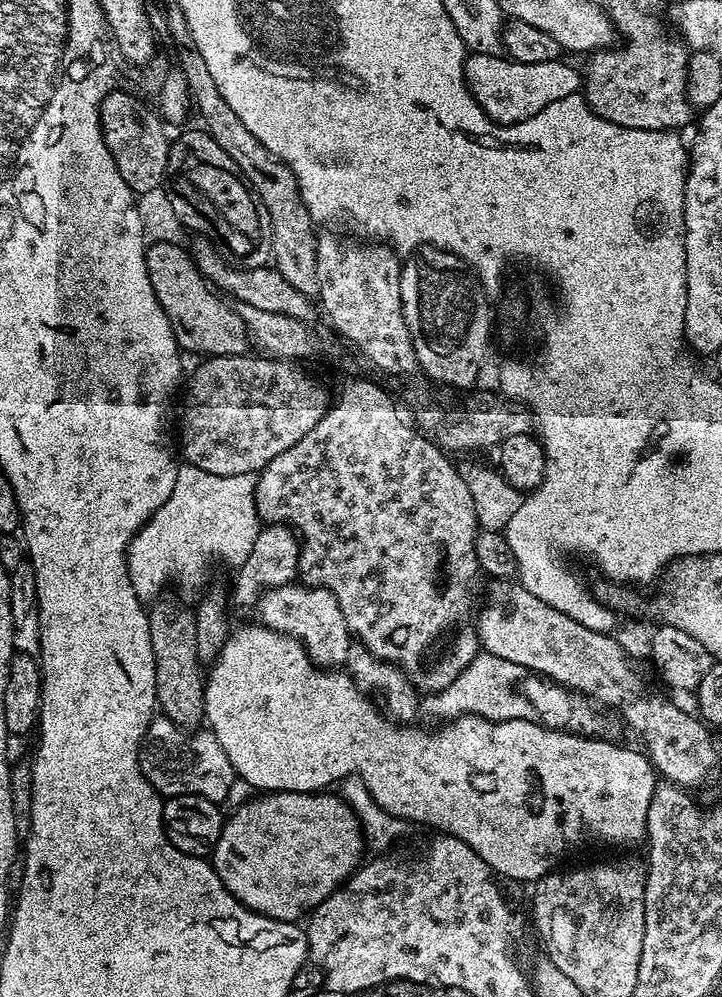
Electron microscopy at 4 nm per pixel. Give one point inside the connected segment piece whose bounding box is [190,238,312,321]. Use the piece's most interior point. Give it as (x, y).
(264, 287)

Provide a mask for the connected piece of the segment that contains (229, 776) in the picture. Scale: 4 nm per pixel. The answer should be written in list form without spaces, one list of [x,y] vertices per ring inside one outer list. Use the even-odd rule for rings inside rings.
[[[163,714],[157,715],[148,725],[140,750],[140,769],[157,793],[164,798],[204,796],[208,800],[222,802],[226,794],[230,794],[230,788],[238,778],[226,750],[222,750],[218,738],[211,731],[185,730]]]

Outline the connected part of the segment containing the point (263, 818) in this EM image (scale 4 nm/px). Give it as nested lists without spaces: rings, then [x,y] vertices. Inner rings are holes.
[[[260,794],[225,819],[210,860],[233,898],[251,912],[296,922],[360,867],[366,839],[361,821],[345,799],[328,795],[332,794]]]

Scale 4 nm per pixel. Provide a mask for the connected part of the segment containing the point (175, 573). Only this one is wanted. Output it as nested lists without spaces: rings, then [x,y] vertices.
[[[191,466],[177,467],[170,498],[128,541],[126,555],[137,596],[159,597],[170,580],[177,580],[188,592],[203,589],[204,571],[215,560],[229,564],[232,570],[239,569],[254,550],[254,538],[258,538],[261,527],[256,514],[255,475],[219,476]]]

